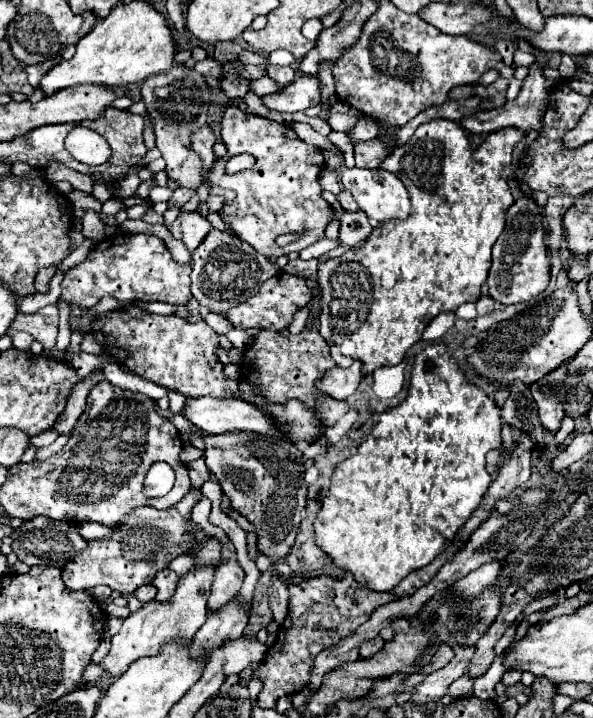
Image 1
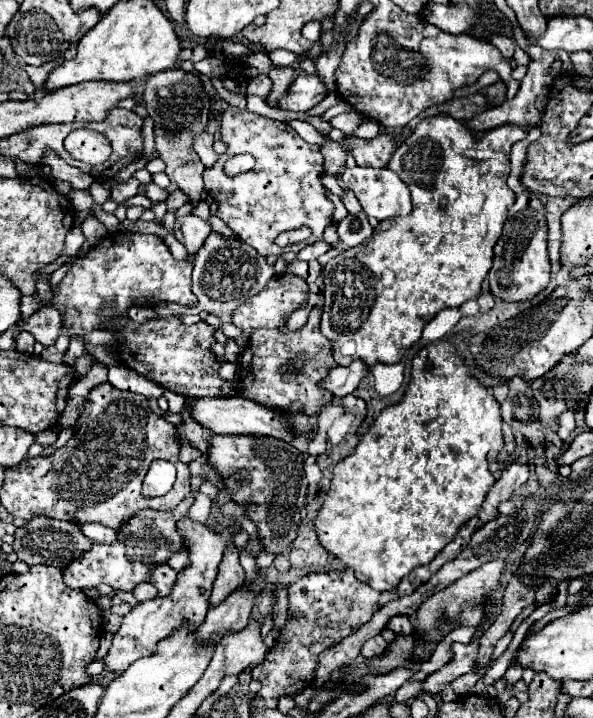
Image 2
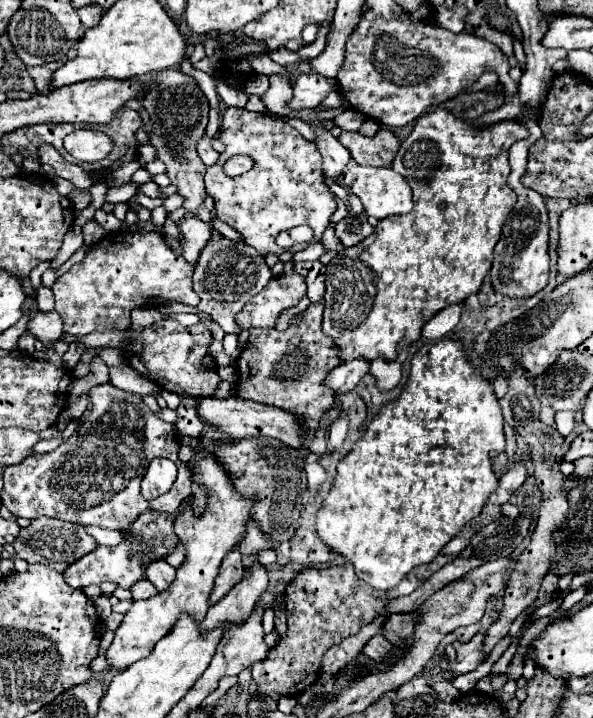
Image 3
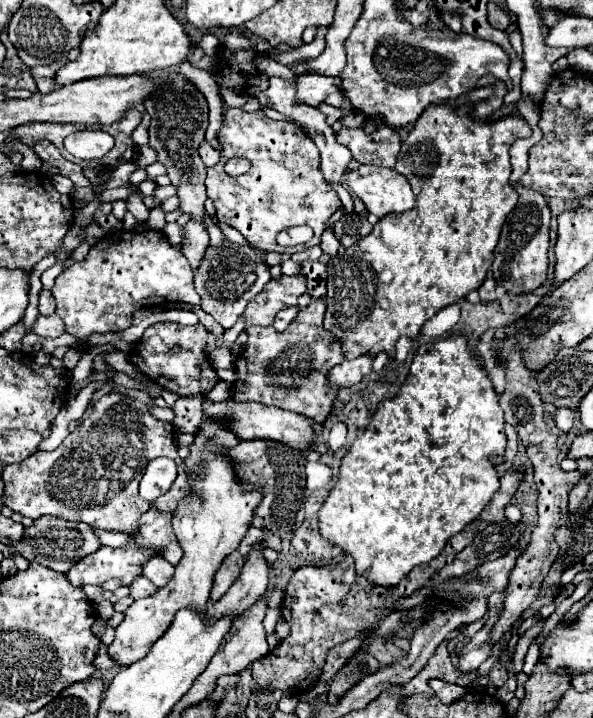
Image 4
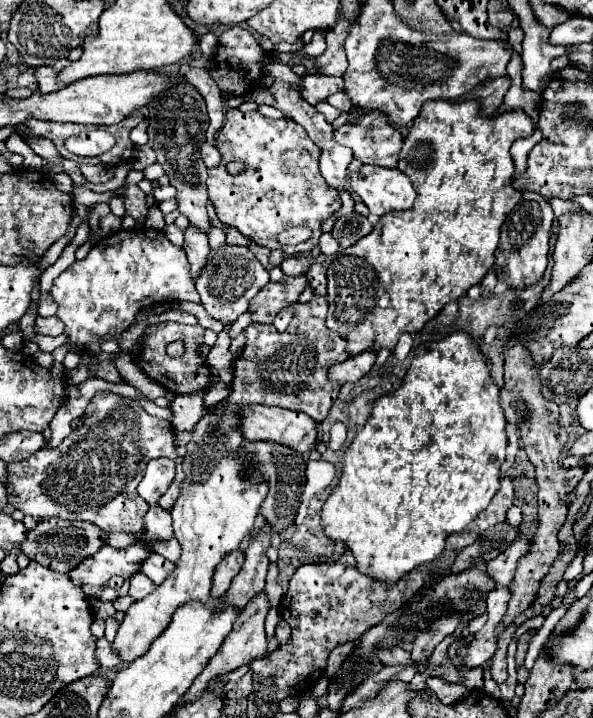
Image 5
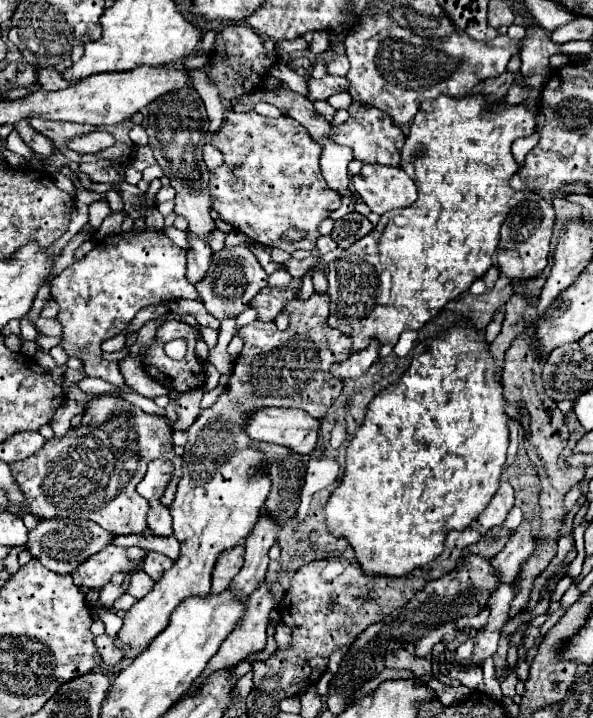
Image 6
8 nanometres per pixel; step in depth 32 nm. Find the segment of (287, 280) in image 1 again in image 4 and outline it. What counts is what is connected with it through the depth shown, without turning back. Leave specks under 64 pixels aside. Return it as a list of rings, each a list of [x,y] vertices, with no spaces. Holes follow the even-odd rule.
[[[302,274],[270,280],[264,292],[252,298],[240,316],[246,318],[246,326],[272,326],[276,314],[282,308],[296,306],[298,298],[304,292],[306,292],[306,278]]]

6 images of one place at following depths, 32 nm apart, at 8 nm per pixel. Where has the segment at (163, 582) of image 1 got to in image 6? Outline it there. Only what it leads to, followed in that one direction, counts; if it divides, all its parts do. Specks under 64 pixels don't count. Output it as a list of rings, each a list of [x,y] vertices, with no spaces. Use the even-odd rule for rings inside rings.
[[[148,552],[148,556],[144,558],[144,564],[142,564],[142,570],[152,578],[152,580],[160,580],[162,576],[164,576],[164,572],[168,570],[168,568],[172,568],[172,560],[170,558],[166,558],[166,556],[162,556],[162,554],[158,554],[158,552]]]

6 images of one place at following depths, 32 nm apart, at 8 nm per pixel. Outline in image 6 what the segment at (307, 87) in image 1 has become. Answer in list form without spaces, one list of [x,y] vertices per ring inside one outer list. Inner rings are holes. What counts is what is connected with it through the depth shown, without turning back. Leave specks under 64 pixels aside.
[[[308,76],[306,86],[308,86],[306,98],[310,102],[316,102],[316,100],[328,100],[336,92],[344,92],[348,88],[348,80],[340,76],[324,76],[324,78]]]

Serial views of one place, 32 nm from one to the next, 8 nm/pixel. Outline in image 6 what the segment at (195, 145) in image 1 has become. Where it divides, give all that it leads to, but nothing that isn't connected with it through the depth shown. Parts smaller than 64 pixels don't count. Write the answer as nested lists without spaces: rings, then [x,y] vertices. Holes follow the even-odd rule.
[[[206,144],[206,146],[202,148],[202,158],[204,158],[204,162],[206,162],[208,170],[212,170],[212,168],[218,168],[218,166],[222,164],[222,160],[224,160],[222,152],[220,152],[218,148],[214,148],[212,144]]]

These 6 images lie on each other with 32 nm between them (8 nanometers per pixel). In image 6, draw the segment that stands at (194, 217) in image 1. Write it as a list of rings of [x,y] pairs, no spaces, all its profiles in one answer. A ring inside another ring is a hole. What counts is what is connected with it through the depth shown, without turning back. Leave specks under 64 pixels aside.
[[[188,236],[186,254],[188,254],[188,280],[196,286],[204,278],[204,272],[208,272],[208,264],[212,262],[212,250],[204,238]]]

